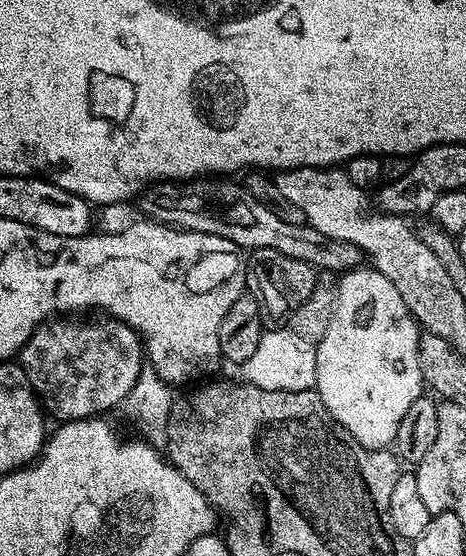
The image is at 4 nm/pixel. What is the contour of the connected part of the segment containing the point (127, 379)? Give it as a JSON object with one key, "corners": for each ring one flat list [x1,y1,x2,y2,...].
{"corners":[[110,316,100,322,48,320,31,333,17,355,44,411,60,423,102,415,130,398,145,365,145,349,132,326]]}

